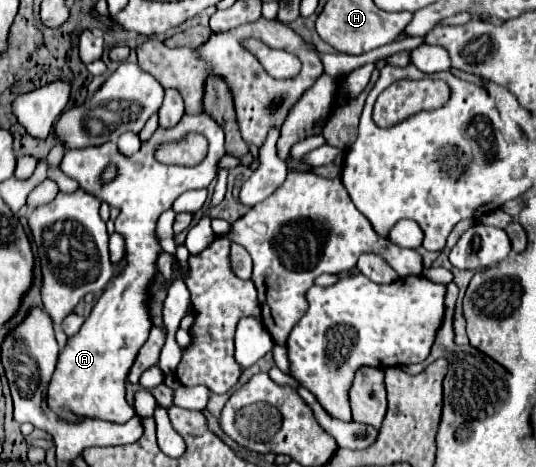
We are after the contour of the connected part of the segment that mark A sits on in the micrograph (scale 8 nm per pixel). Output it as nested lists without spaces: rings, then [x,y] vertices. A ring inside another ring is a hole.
[[[185,114],[181,122],[171,130],[157,130],[153,138],[141,146],[141,150],[133,158],[125,158],[117,152],[115,142],[107,142],[103,146],[87,146],[87,148],[71,148],[65,152],[59,170],[69,178],[77,180],[83,190],[91,190],[95,196],[105,200],[109,206],[117,206],[121,210],[115,220],[115,230],[125,236],[127,246],[127,266],[113,280],[111,286],[103,290],[99,300],[95,302],[89,318],[83,322],[81,330],[71,336],[65,348],[59,354],[57,370],[49,384],[47,406],[51,410],[67,408],[75,416],[81,418],[97,418],[115,424],[123,424],[135,414],[135,410],[125,400],[125,380],[129,368],[135,362],[139,348],[145,344],[151,320],[147,314],[147,296],[145,290],[155,274],[155,260],[161,252],[161,246],[155,238],[155,224],[161,212],[169,210],[177,196],[187,190],[207,188],[211,180],[217,176],[217,160],[225,154],[223,148],[223,130],[217,126],[213,118],[207,114]],[[185,134],[203,134],[209,142],[209,150],[203,162],[197,166],[167,166],[155,158],[157,146],[167,142],[179,142]],[[113,164],[117,174],[111,182],[103,182],[105,168]]]

